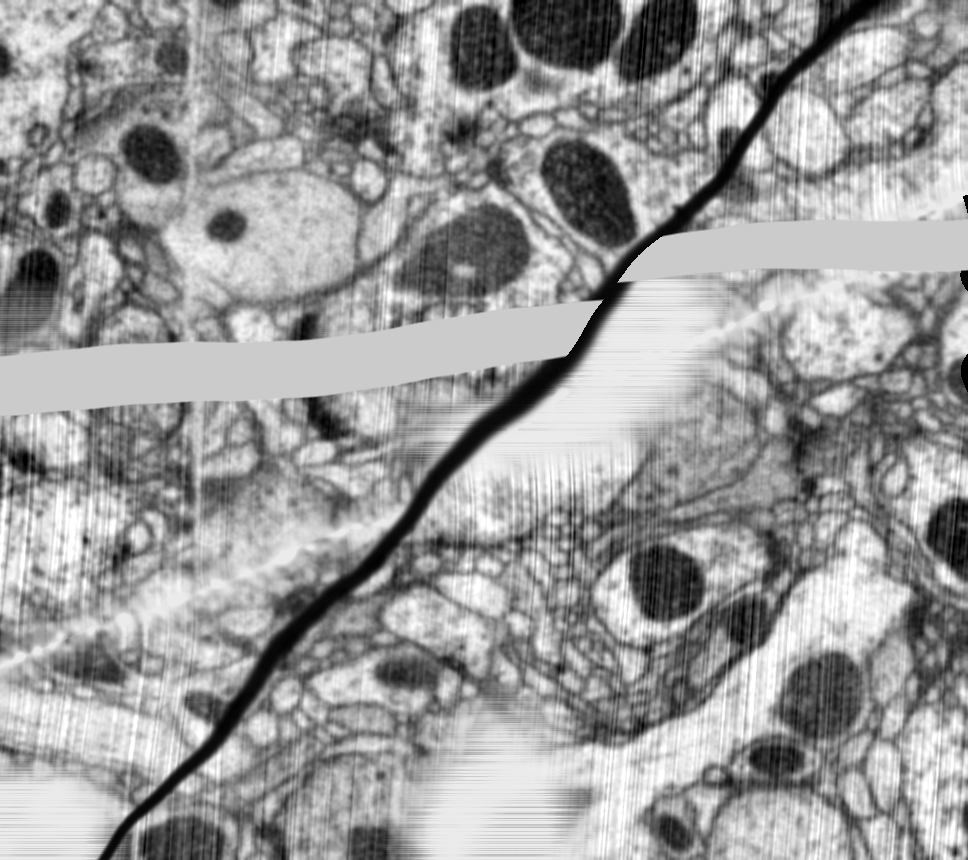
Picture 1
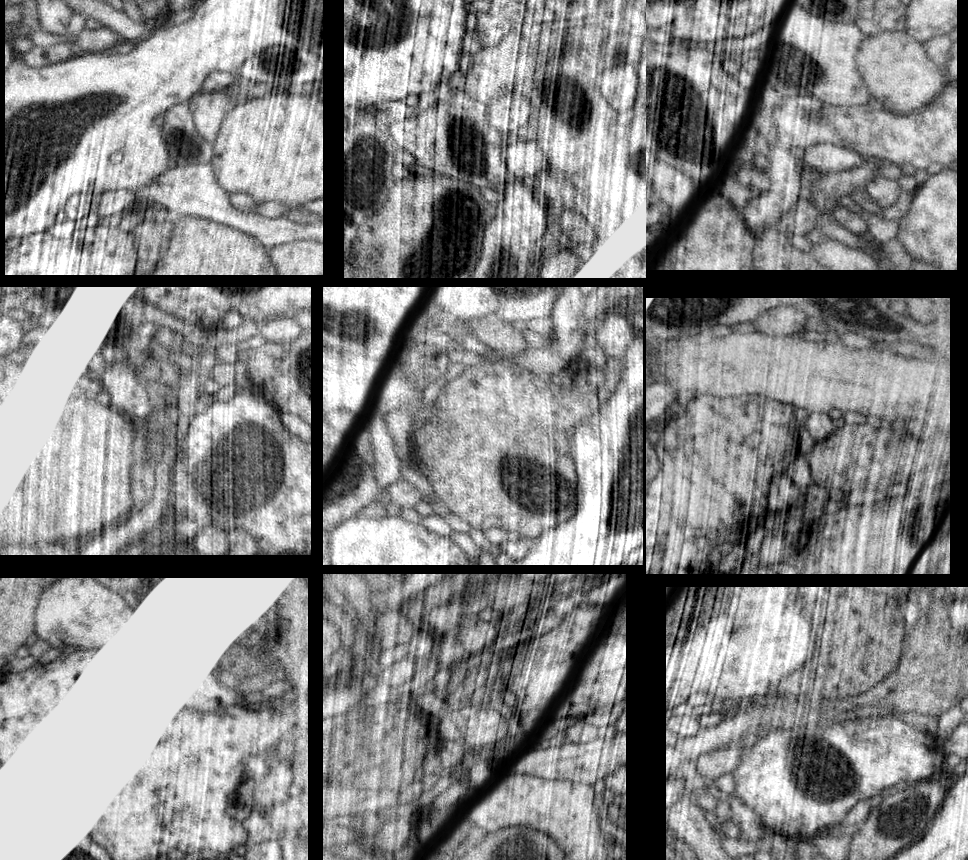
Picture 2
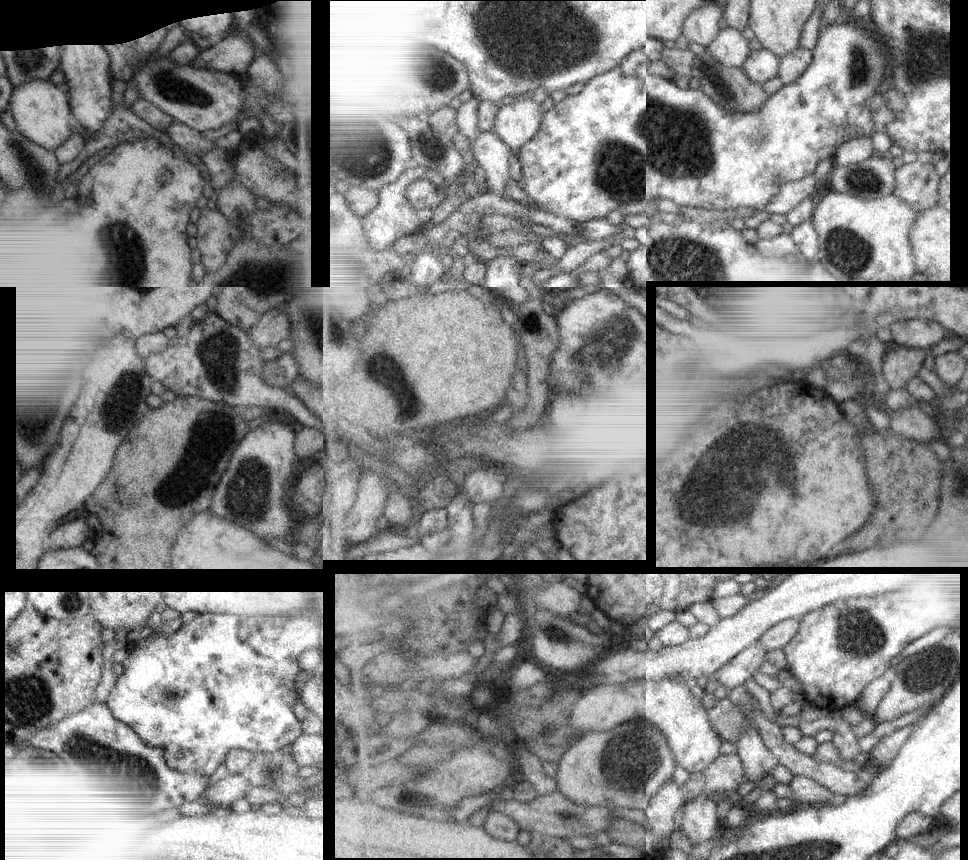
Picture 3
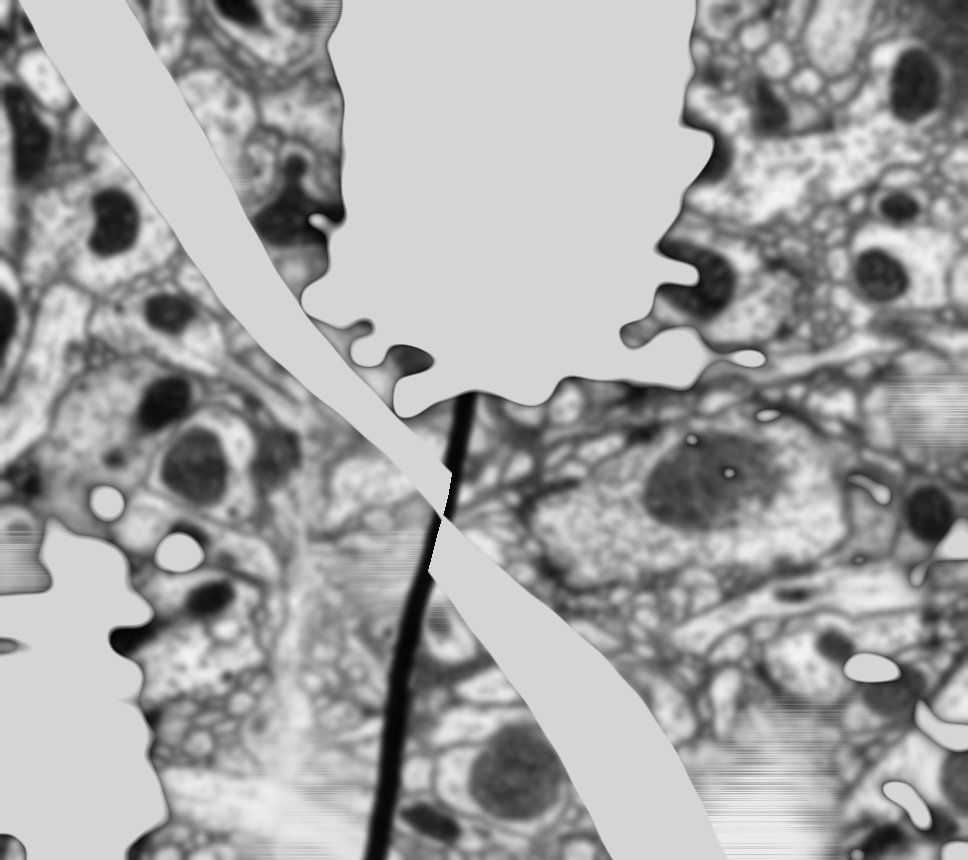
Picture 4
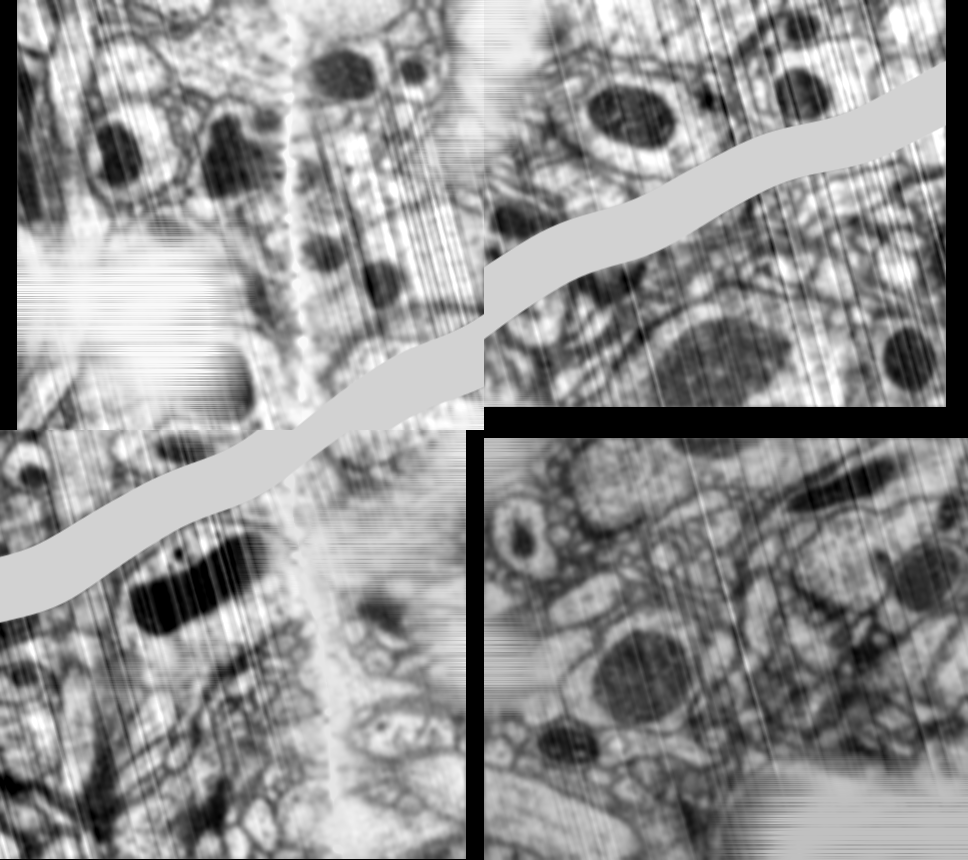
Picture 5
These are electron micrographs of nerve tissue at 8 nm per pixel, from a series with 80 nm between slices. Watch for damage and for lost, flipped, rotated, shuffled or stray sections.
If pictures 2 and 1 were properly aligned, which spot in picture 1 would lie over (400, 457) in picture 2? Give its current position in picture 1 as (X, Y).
(266, 834)

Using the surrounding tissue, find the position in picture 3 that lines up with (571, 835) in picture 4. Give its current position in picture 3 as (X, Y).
(688, 800)

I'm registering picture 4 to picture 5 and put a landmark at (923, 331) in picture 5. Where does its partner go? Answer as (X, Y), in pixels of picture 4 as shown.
(945, 488)

